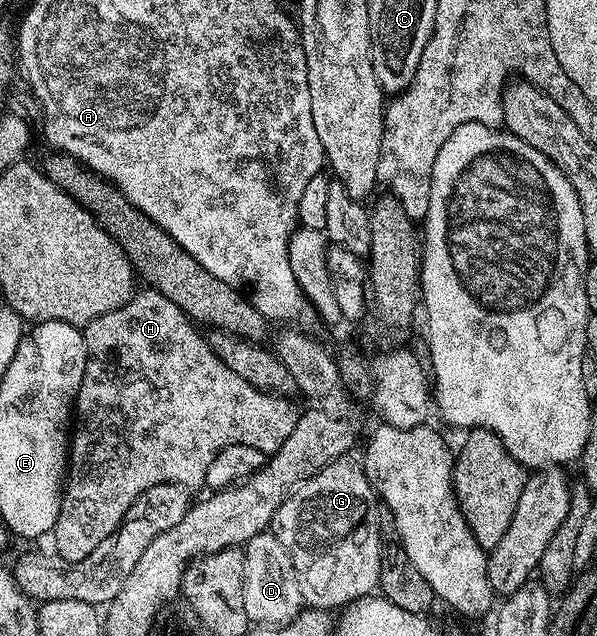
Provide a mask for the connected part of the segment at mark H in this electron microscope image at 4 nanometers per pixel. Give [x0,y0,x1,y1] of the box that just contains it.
[50,286,294,563]

